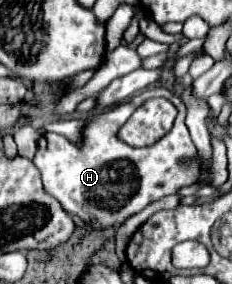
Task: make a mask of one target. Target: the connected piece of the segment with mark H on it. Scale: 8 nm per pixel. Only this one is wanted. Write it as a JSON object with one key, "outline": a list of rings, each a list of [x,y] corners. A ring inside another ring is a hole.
{"outline":[[[165,87],[145,89],[108,111],[93,115],[83,130],[83,147],[73,145],[57,133],[47,133],[37,143],[37,155],[33,159],[41,173],[43,189],[53,195],[67,213],[79,217],[83,223],[89,221],[93,229],[105,229],[125,223],[131,215],[145,209],[149,203],[173,195],[179,189],[193,185],[199,175],[197,149],[191,143],[185,127],[183,101]],[[151,97],[165,97],[177,107],[177,119],[173,129],[151,147],[131,147],[119,141],[117,132],[133,114],[134,110]]]}

